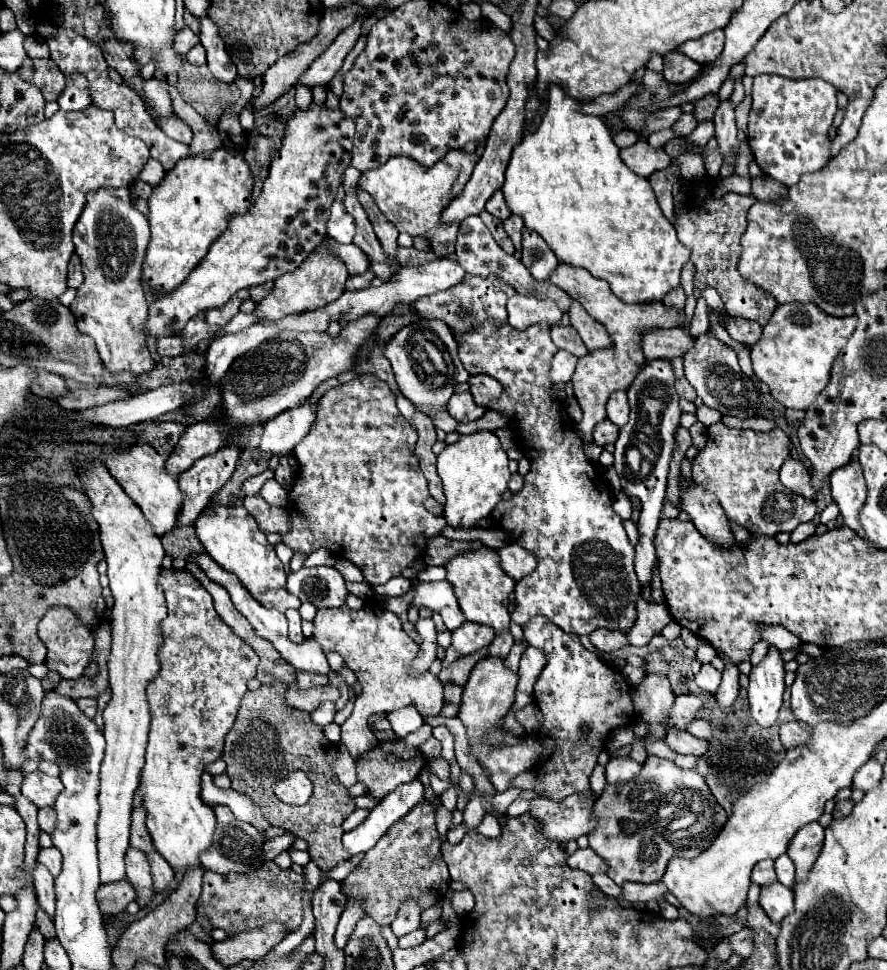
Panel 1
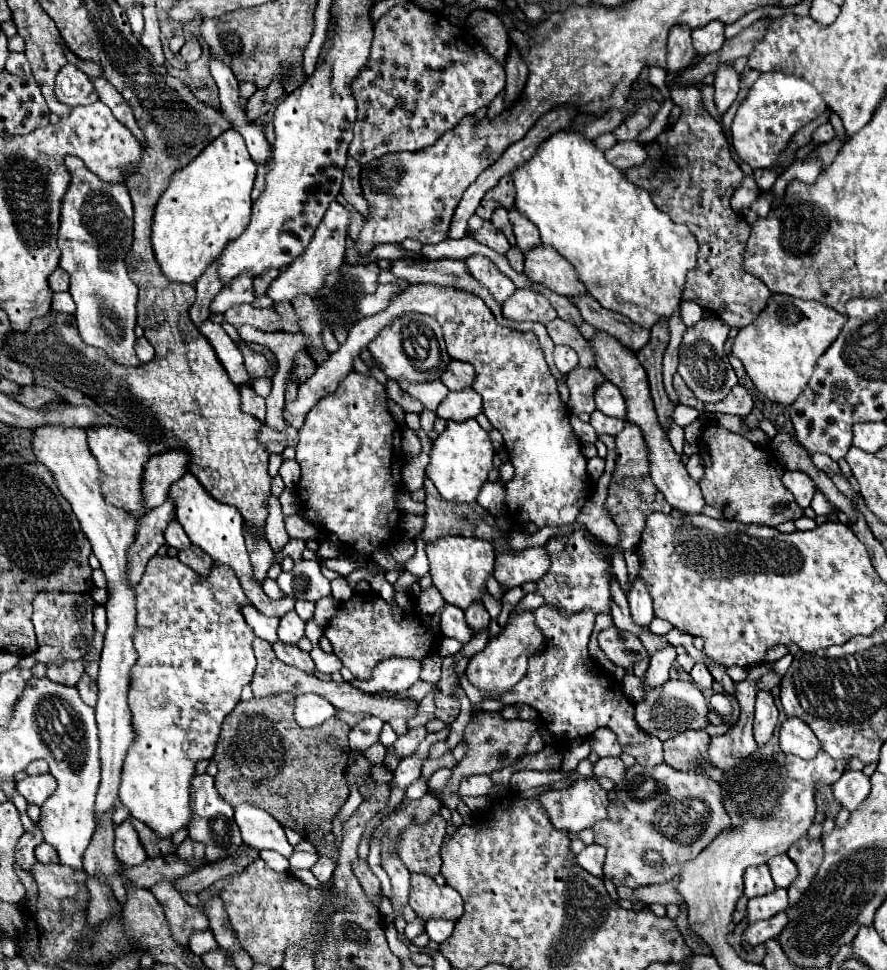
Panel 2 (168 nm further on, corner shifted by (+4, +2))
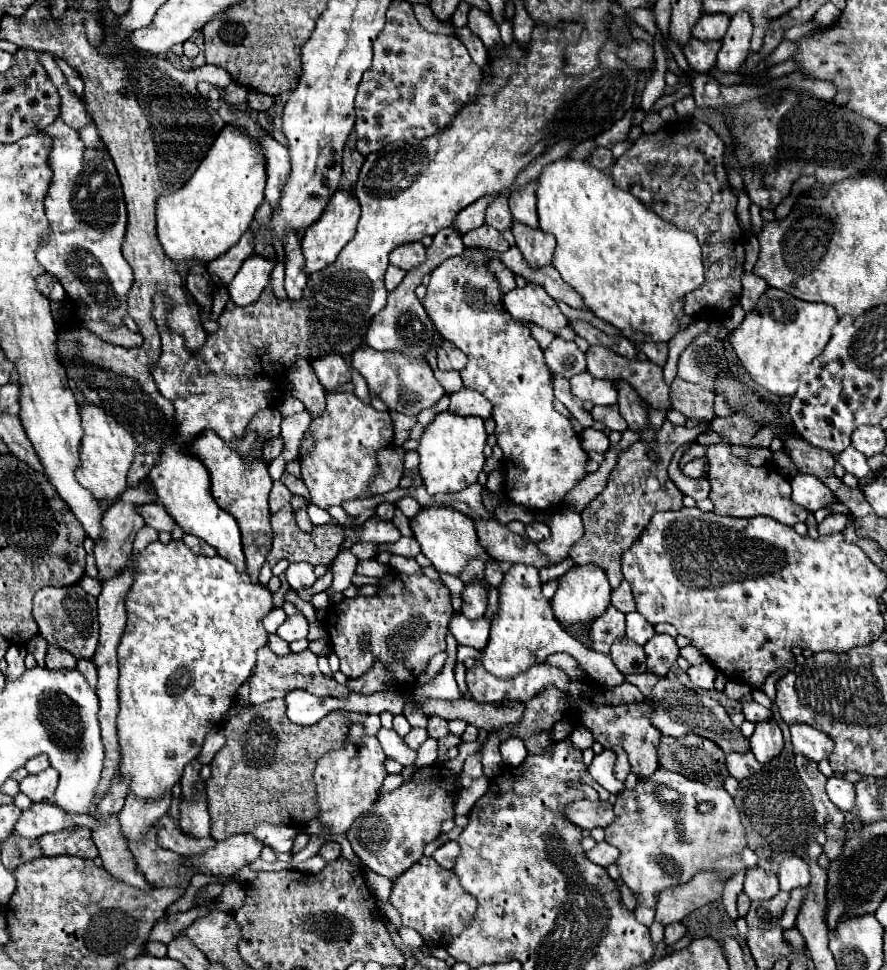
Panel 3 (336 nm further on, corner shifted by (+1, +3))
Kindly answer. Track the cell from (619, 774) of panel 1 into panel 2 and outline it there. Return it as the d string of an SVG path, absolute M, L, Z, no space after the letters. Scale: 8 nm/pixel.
M599 758L599 762L593 766L593 772L595 776L607 776L617 786L621 786L625 776L625 764L621 758Z

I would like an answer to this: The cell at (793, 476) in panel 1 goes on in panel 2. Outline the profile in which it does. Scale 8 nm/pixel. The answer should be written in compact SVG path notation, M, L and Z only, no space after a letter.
M785 470L785 474L783 474L783 484L785 484L787 490L793 492L795 502L797 502L801 508L809 508L809 504L811 504L811 500L813 500L813 494L815 494L815 484L813 484L813 480L811 480L805 472Z

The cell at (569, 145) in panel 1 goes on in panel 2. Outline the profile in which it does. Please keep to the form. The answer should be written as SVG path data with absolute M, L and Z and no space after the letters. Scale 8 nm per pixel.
M565 130L555 132L551 138L547 138L547 140L537 148L535 156L533 156L527 164L519 166L511 176L513 176L513 184L515 184L515 208L539 228L539 234L541 234L541 242L543 242L543 244L553 246L563 258L567 258L567 260L575 266L575 270L577 270L581 282L587 284L591 296L593 296L603 308L613 310L613 312L619 312L619 314L631 318L635 324L647 328L647 330L649 330L653 324L657 324L661 318L671 318L671 314L673 314L673 312L679 308L679 304L681 304L681 292L683 292L683 286L685 286L685 274L697 264L697 240L695 240L695 236L689 232L687 226L671 222L671 218L669 218L667 214L663 214L661 210L657 210L655 204L653 204L651 198L649 198L649 192L647 192L645 188L635 186L633 182L629 182L629 180L625 178L625 174L623 174L621 170L617 170L613 164L609 164L607 158L605 158L605 152L599 150L599 148L595 146L593 140L587 140L581 132L565 132Z

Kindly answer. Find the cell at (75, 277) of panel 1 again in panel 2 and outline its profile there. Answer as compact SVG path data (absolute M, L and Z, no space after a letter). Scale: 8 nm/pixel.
M55 270L49 276L49 286L53 292L67 292L69 290L69 274L65 270Z

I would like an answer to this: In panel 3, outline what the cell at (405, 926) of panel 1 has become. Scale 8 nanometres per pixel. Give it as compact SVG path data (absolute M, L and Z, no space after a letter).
M434 763L432 767L416 769L410 781L380 797L364 817L350 825L346 839L362 863L366 863L374 873L394 879L416 863L422 857L424 847L440 835L442 821L454 817L454 803L456 775L444 765Z

